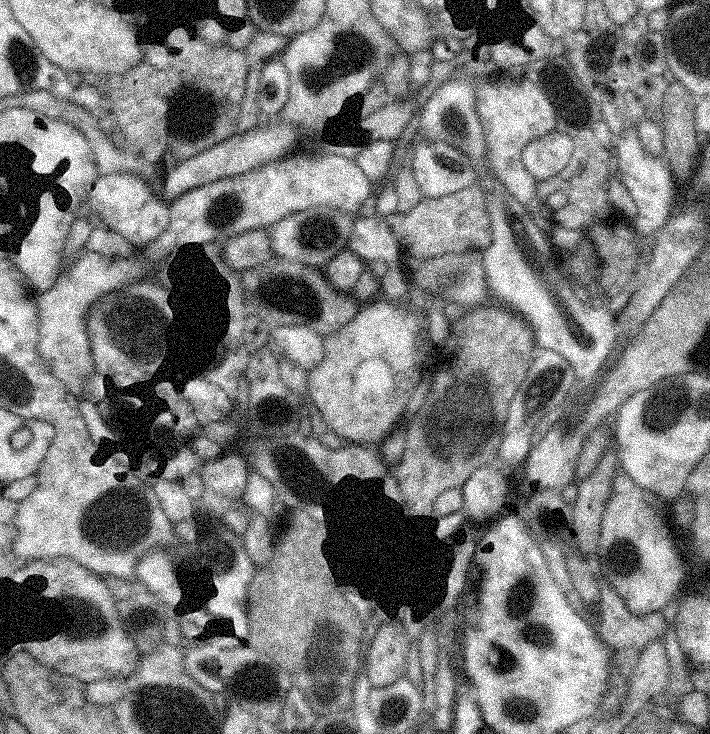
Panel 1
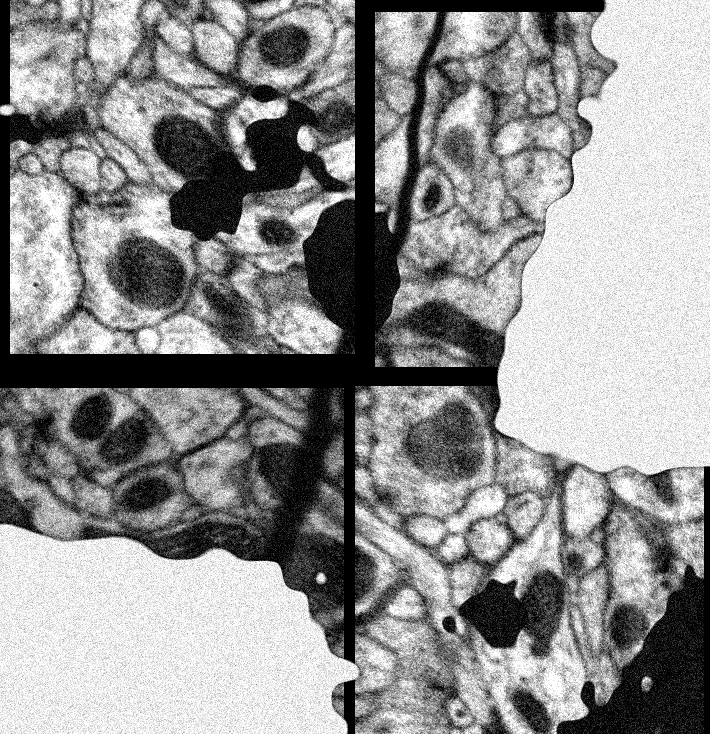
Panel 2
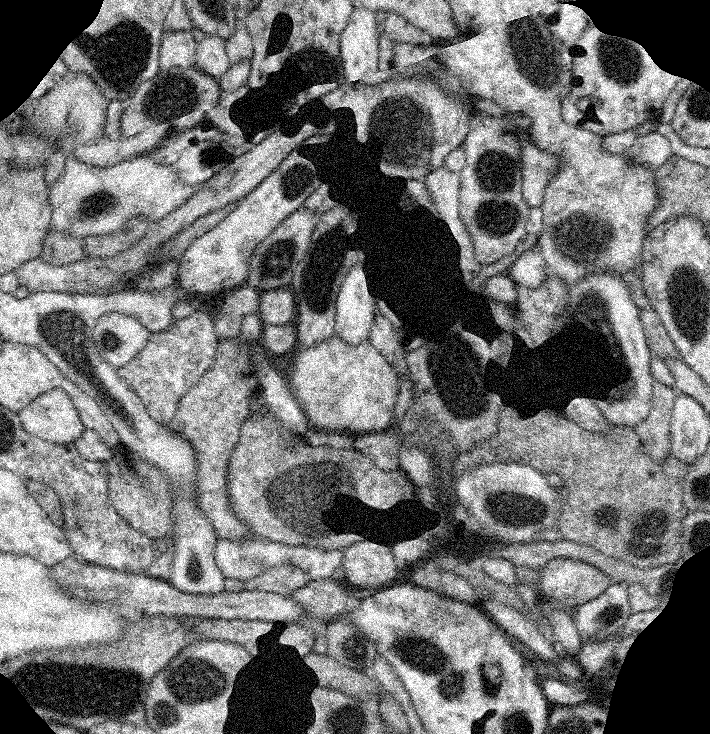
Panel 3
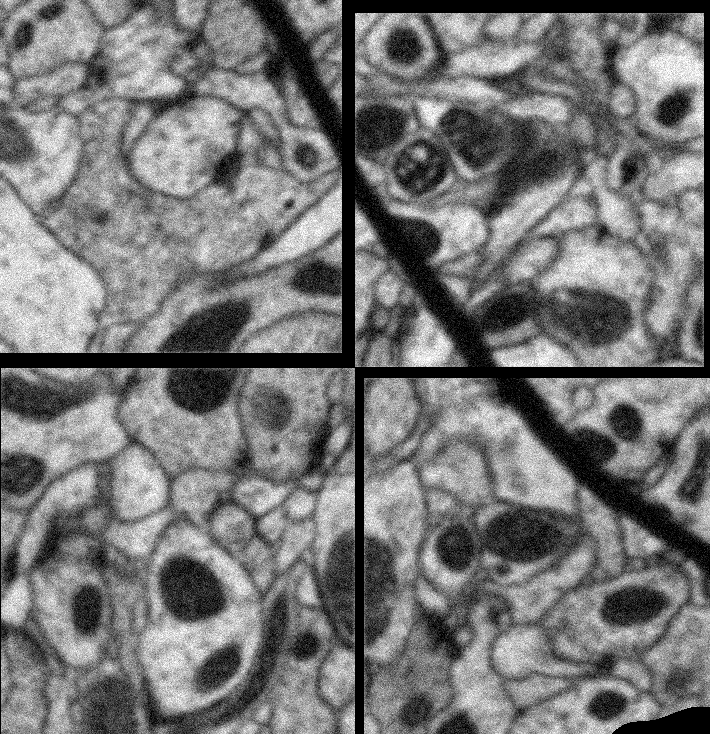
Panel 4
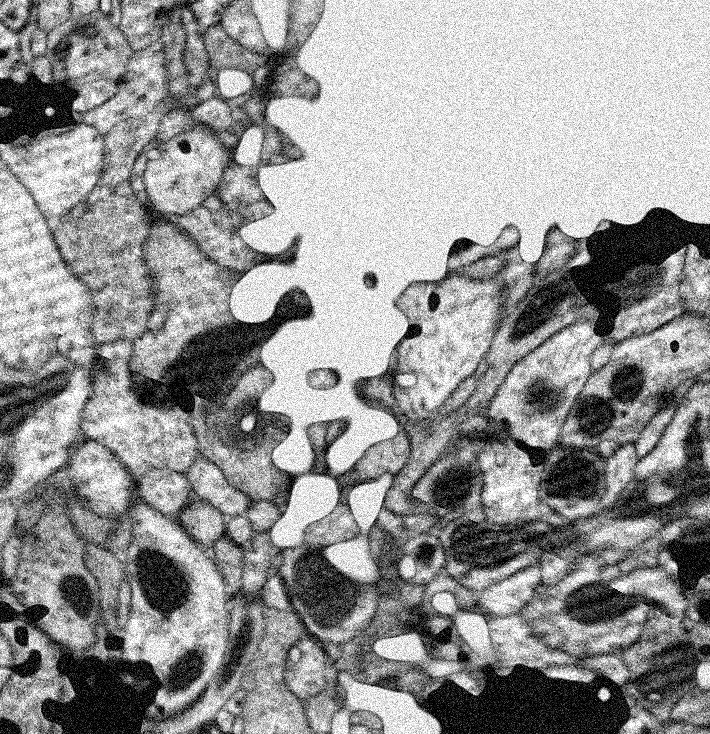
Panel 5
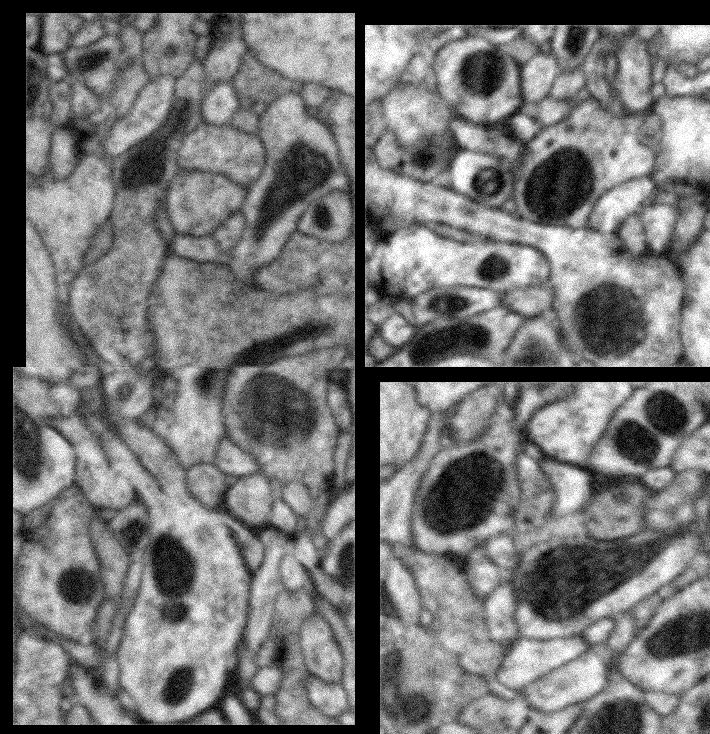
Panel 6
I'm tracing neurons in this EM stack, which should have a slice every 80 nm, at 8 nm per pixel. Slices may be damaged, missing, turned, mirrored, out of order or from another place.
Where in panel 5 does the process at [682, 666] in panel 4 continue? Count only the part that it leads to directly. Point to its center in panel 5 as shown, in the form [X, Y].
[682, 647]

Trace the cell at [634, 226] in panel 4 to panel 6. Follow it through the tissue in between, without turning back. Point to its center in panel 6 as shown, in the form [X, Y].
[658, 222]

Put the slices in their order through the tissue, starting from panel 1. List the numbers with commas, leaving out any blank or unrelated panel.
1, 3, 6, 2, 5, 4

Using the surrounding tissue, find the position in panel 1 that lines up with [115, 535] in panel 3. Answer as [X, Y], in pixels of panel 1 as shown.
[614, 260]

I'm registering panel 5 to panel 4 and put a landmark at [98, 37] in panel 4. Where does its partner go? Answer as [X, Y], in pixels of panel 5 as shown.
[127, 56]

